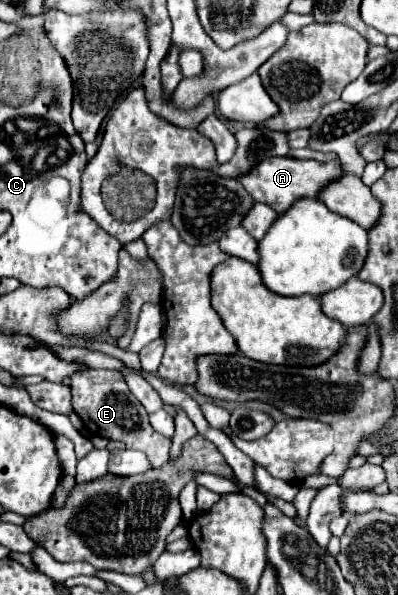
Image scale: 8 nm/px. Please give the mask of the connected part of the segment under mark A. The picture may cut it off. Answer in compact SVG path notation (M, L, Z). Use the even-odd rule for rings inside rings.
M271 157L271 159L263 159L263 163L257 163L257 167L253 171L249 171L247 175L239 175L239 183L243 185L243 189L259 203L267 203L269 207L275 207L277 213L285 213L293 201L301 199L301 197L317 197L319 191L339 179L343 175L341 171L341 163L339 161L331 161L331 163L317 163L317 161L305 161L305 159L293 159L293 157Z

